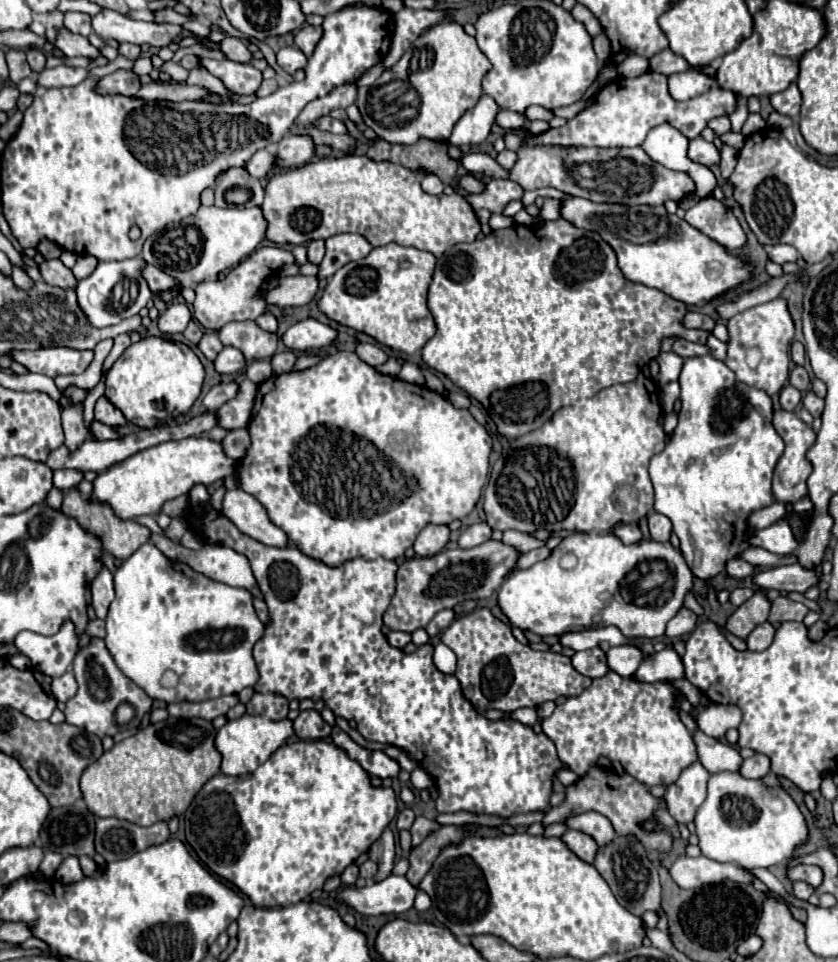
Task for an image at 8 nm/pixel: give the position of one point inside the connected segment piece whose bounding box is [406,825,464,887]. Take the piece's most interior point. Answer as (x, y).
(421, 858)

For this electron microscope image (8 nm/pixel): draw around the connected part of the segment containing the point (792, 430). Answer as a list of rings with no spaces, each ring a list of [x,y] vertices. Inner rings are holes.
[[[774,411],[774,429],[778,431],[778,435],[784,439],[786,443],[786,449],[784,449],[784,455],[782,459],[778,461],[776,469],[774,469],[774,481],[772,481],[772,493],[774,493],[774,499],[776,501],[782,501],[782,503],[790,503],[794,505],[796,501],[800,501],[802,497],[806,497],[806,479],[808,475],[812,473],[812,465],[806,457],[808,449],[814,445],[816,441],[816,433],[812,431],[812,427],[808,427],[802,419],[798,419],[794,413],[790,411]]]

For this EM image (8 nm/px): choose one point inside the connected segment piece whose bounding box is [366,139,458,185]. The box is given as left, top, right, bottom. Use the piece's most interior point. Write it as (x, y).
(433, 155)

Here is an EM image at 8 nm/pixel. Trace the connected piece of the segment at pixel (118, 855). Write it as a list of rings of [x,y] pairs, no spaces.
[[[100,817],[96,823],[96,853],[100,853],[108,863],[126,859],[150,845],[164,843],[166,839],[170,839],[166,821],[140,827],[116,817]]]

